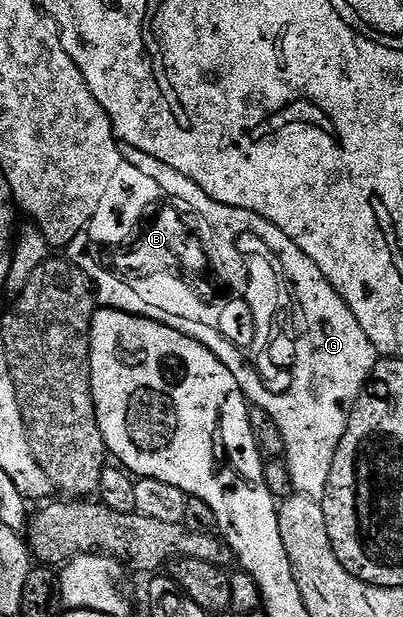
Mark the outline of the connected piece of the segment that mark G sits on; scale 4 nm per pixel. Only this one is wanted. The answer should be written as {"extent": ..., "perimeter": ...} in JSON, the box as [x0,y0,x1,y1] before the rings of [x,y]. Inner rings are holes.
{"extent":[73,146,381,500],"perimeter":[[[124,146],[122,152],[123,163],[131,166],[136,176],[141,173],[151,175],[164,183],[171,195],[193,201],[193,206],[203,211],[203,215],[215,215],[215,227],[219,227],[219,231],[231,231],[231,235],[227,235],[233,243],[231,251],[241,255],[241,261],[249,261],[249,257],[262,251],[275,255],[283,270],[283,284],[271,287],[257,297],[247,297],[253,285],[253,267],[248,262],[243,275],[239,275],[239,289],[229,289],[227,283],[223,287],[219,281],[215,281],[215,287],[211,281],[209,287],[195,281],[195,291],[191,291],[191,287],[179,287],[179,283],[175,283],[175,287],[167,283],[167,291],[155,291],[155,287],[151,287],[149,299],[143,301],[123,283],[115,282],[106,272],[99,271],[103,267],[99,267],[97,258],[76,254],[73,259],[75,266],[91,278],[98,302],[103,307],[169,325],[212,351],[226,365],[229,373],[233,373],[248,400],[254,406],[265,409],[265,413],[277,421],[277,429],[281,429],[281,437],[285,437],[285,462],[296,492],[322,500],[329,485],[337,445],[347,428],[347,418],[381,358],[373,341],[365,337],[365,329],[357,325],[357,317],[353,317],[349,305],[345,305],[333,285],[329,285],[321,269],[317,269],[309,256],[293,245],[293,241],[289,241],[277,225],[252,211],[213,201],[192,179],[165,165],[165,161],[157,161],[157,157],[149,157],[149,153],[141,153],[141,149]],[[237,301],[247,307],[268,307],[271,312],[255,320],[223,319],[222,303]]]}

